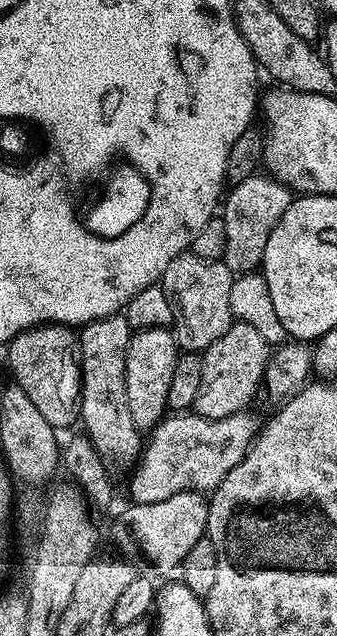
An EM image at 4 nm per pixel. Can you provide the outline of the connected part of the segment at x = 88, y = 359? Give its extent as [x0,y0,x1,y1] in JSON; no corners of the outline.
[76,314,144,465]

